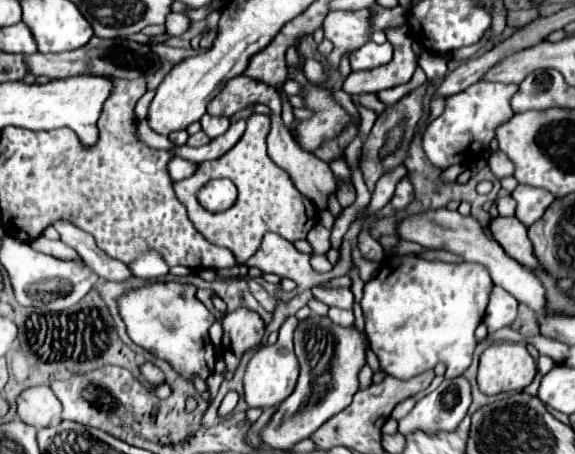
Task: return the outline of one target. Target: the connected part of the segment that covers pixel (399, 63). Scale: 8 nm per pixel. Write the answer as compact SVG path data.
M408 25L398 29L388 29L386 37L392 41L394 59L384 67L376 67L370 71L352 71L344 81L346 93L350 95L380 93L384 89L410 81L416 67L416 55L412 51L413 39Z

